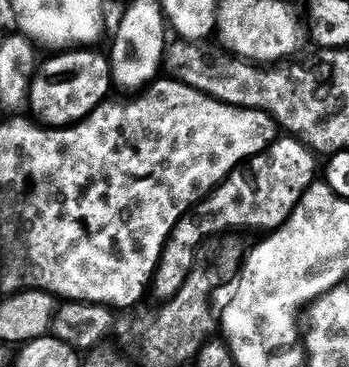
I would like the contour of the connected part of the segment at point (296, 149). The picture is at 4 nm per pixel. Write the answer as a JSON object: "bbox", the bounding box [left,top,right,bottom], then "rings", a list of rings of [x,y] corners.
{"bbox":[210,137,320,233],"rings":[[[293,137],[275,139],[261,155],[256,155],[249,160],[248,168],[250,167],[250,175],[254,180],[245,185],[245,193],[240,189],[236,190],[228,200],[220,204],[211,213],[210,219],[214,222],[215,229],[218,231],[262,231],[261,233],[277,231],[288,221],[288,217],[292,217],[294,207],[301,201],[309,187],[319,178],[320,163],[318,167],[318,162],[320,162],[319,156],[311,151],[302,140]]]}

